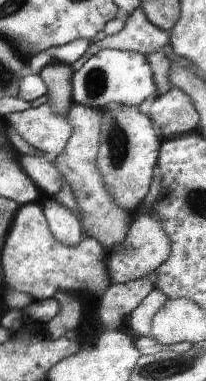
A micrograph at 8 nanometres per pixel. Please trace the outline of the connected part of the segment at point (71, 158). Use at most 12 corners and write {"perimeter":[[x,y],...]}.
{"perimeter":[[73,102],[56,159],[88,236],[108,253],[136,213],[118,208],[96,159],[103,110]]}

